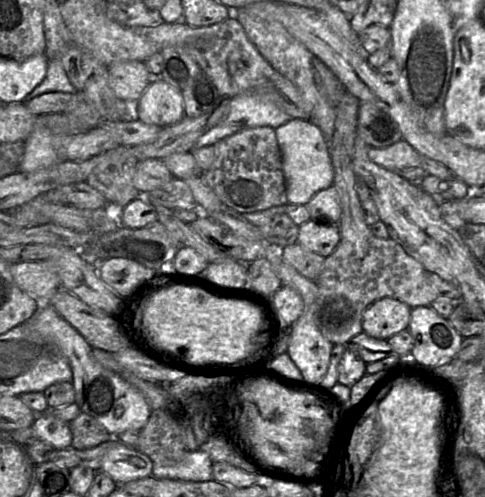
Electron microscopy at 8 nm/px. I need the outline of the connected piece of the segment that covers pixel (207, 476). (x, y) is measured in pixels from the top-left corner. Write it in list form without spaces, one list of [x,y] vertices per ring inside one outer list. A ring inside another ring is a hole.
[[[201,450],[187,451],[184,457],[174,465],[154,464],[152,476],[158,479],[180,479],[187,481],[213,480],[213,462],[209,455]]]

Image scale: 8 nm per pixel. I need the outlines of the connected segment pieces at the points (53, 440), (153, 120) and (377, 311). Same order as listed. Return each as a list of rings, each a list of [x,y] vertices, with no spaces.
[[[44,412],[37,414],[32,425],[39,440],[51,444],[56,450],[68,449],[72,444],[70,424],[55,415]]]
[[[161,78],[152,80],[132,107],[136,119],[162,128],[184,116],[182,91]]]
[[[383,297],[362,314],[362,331],[372,338],[388,340],[409,326],[411,308],[404,302]]]

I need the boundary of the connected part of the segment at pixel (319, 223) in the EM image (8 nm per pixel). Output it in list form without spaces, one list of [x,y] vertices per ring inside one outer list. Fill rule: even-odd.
[[[328,216],[311,219],[299,226],[297,242],[307,250],[326,258],[340,242],[339,227]]]

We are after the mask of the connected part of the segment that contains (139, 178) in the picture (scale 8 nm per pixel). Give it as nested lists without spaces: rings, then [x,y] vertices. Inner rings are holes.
[[[144,159],[138,161],[134,172],[134,186],[140,194],[146,194],[162,187],[173,175],[161,159]]]

